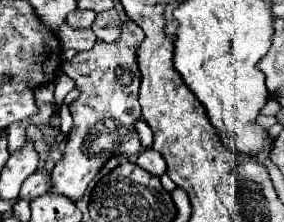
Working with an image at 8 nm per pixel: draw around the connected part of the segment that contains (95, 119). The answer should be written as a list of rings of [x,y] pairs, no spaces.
[[[132,21],[122,23],[122,35],[114,43],[98,41],[92,49],[76,53],[70,61],[62,65],[62,71],[74,79],[80,89],[80,97],[70,103],[72,113],[72,131],[68,135],[68,143],[62,159],[52,169],[52,189],[60,195],[68,195],[78,201],[92,177],[104,167],[110,157],[116,155],[138,155],[140,139],[134,129],[136,121],[140,121],[140,103],[138,103],[138,85],[140,71],[136,65],[136,45],[140,43],[140,27]]]

